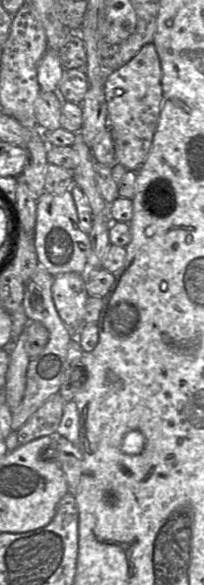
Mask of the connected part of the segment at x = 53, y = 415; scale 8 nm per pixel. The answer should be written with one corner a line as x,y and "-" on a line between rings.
60,394
50,396
17,430
17,440
26,444
42,436
57,434
65,405

